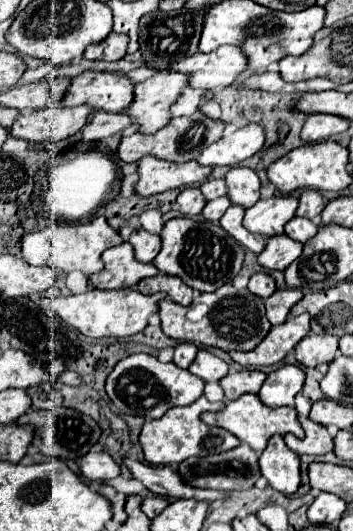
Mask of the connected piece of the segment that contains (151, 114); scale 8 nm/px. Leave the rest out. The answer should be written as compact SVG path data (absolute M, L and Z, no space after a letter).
M158 72L134 86L134 102L124 114L136 120L136 132L154 134L170 122L170 106L188 86L188 76L178 72Z

